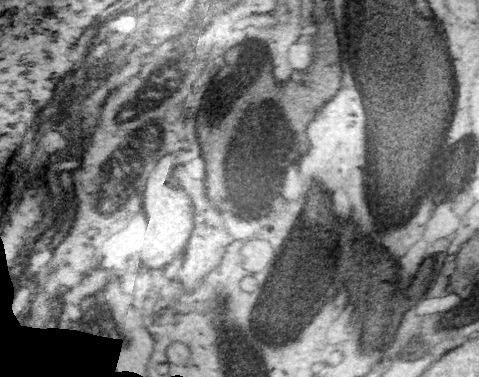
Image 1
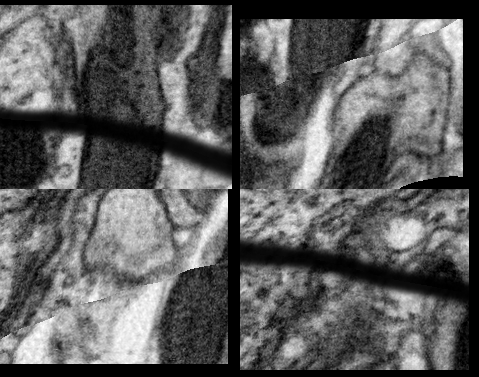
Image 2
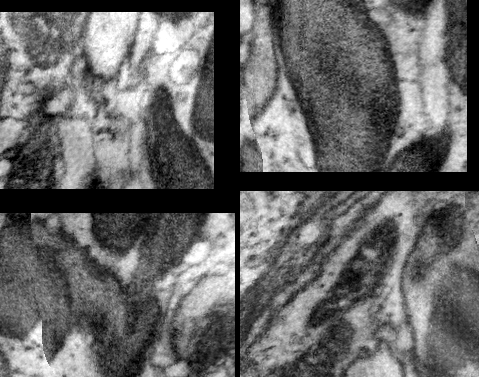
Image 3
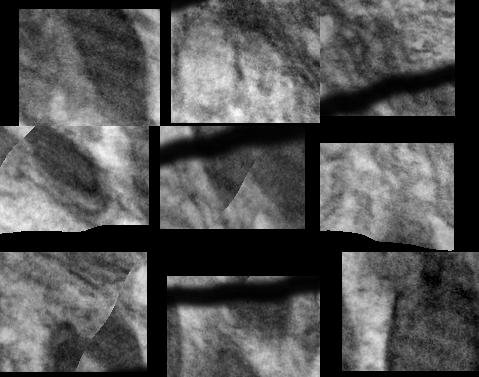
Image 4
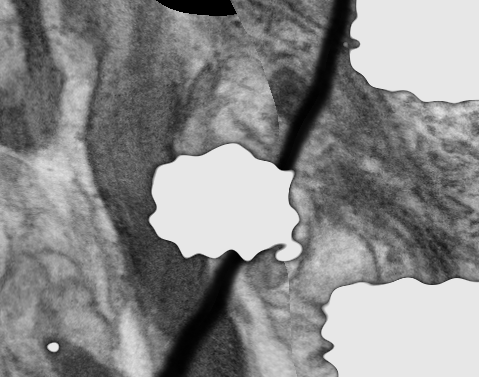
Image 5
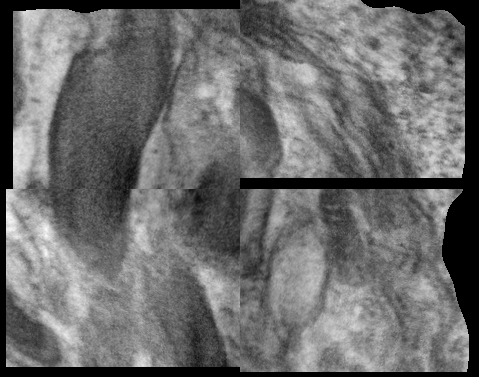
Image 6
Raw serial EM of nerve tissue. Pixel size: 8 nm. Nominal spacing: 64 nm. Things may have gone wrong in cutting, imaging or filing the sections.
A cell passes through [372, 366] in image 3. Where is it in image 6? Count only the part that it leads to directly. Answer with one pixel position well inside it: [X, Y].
[298, 278]

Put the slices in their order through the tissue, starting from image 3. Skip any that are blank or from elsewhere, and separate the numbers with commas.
3, 1, 6, 4, 5, 2

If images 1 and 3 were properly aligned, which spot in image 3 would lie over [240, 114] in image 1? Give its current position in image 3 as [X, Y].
[446, 292]

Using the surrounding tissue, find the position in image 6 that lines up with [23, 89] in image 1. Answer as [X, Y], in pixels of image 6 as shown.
[446, 171]

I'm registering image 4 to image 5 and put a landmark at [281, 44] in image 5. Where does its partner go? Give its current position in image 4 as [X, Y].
[63, 313]

